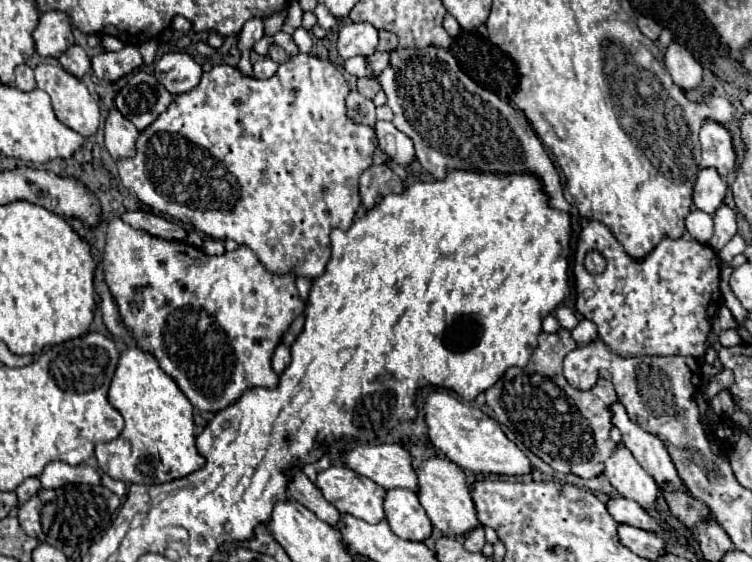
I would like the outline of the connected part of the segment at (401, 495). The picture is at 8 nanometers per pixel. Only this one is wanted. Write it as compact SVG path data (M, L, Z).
M387 490L385 512L391 530L403 540L423 542L433 532L431 520L427 518L417 494L411 490Z

